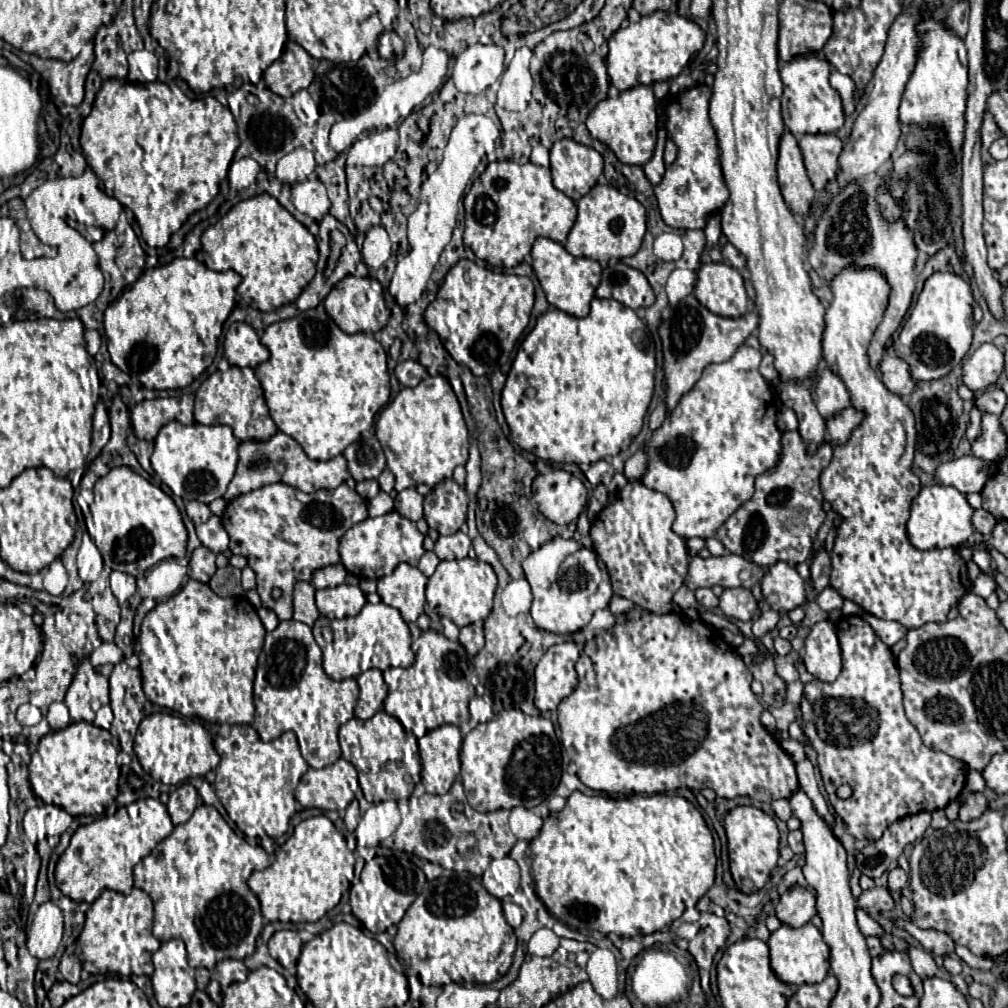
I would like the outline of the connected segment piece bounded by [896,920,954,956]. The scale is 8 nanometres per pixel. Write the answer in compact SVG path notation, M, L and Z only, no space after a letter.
M896 920L896 924L904 930L908 930L922 944L922 948L932 952L934 956L946 956L946 954L954 952L952 938L940 930L922 930L910 920Z

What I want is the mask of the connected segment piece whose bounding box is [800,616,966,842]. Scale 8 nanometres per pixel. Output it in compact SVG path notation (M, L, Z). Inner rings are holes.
M842 616L836 620L836 634L842 648L842 672L834 682L814 680L804 686L800 704L804 720L802 728L818 754L818 766L830 804L844 820L846 832L856 840L874 842L892 822L924 810L932 812L946 808L948 802L956 800L966 784L966 766L960 760L922 744L918 730L904 716L900 678L894 656L890 648L884 646L876 634L872 634L868 622L864 622L860 616ZM842 784L852 788L852 796L846 800L836 796L836 788Z

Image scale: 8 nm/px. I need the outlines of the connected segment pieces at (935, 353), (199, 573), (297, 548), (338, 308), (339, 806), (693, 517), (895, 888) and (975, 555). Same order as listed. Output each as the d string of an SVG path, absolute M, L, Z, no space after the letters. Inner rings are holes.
M934 272L904 322L898 338L894 340L894 350L900 358L904 358L910 366L910 374L914 380L936 380L948 374L954 366L960 364L964 354L972 344L972 290L970 284L954 274L954 272Z
M206 546L196 548L190 558L188 576L198 582L208 582L214 572L216 572L216 554L212 550L208 550Z
M270 484L230 500L222 522L228 530L232 554L244 554L248 566L256 572L262 604L274 610L280 620L290 620L294 584L298 580L310 582L314 570L338 564L340 536L364 518L368 518L366 500L346 484L314 494L304 494L288 484ZM274 588L282 590L278 600L270 594Z
M346 276L330 290L330 294L324 300L324 306L326 306L326 312L330 314L330 318L346 334L378 331L386 326L390 316L384 299L383 287L376 278L370 278L370 276L364 276L364 278Z
M344 760L336 764L320 770L308 768L308 772L300 778L300 784L296 786L296 800L304 808L344 810L354 800L354 793L360 789L360 785L359 781L354 780L348 786L346 772L350 772L352 766Z
M742 344L730 360L708 364L694 388L680 398L662 426L654 430L652 438L642 446L648 456L648 468L642 476L642 484L670 498L676 510L672 530L686 540L692 536L704 540L712 538L716 530L734 514L734 510L752 498L754 478L768 470L768 466L776 466L776 458L780 458L782 434L776 428L778 406L774 402L774 392L758 372L760 360L760 350Z
M900 866L888 872L888 888L892 892L900 892L906 886L906 882L908 882L908 874Z
M978 548L978 550L974 550L972 552L972 560L980 566L980 570L990 570L990 566L992 566L992 558L990 558L990 554L984 550L984 548Z

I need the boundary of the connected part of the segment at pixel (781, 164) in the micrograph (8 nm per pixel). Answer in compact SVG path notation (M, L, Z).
M784 130L778 144L778 184L792 214L804 216L816 192L806 174L798 140L790 130Z

